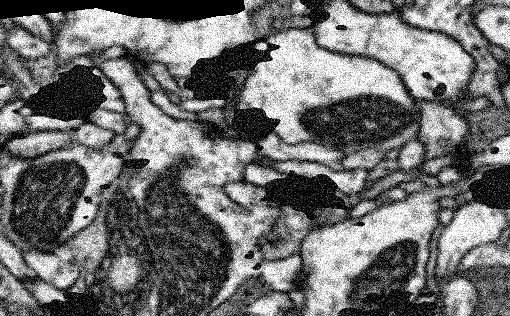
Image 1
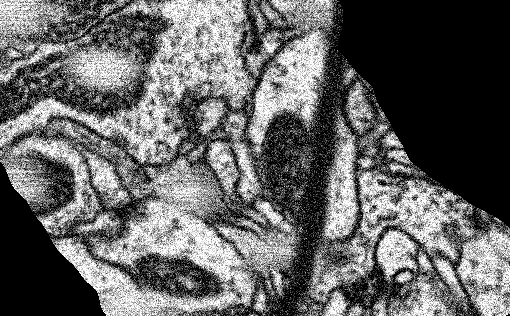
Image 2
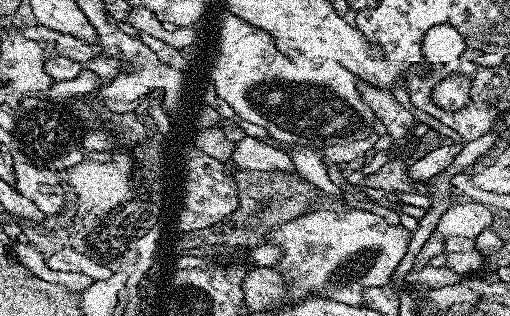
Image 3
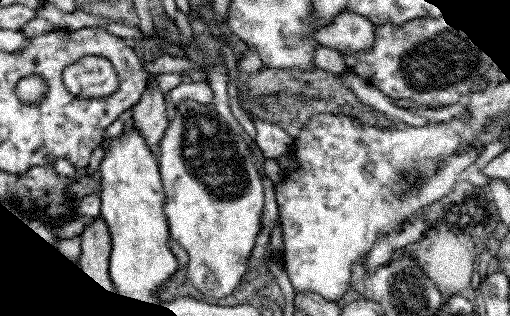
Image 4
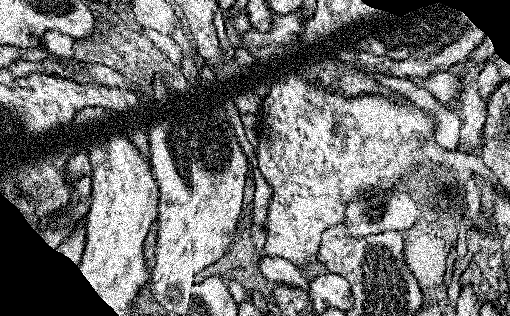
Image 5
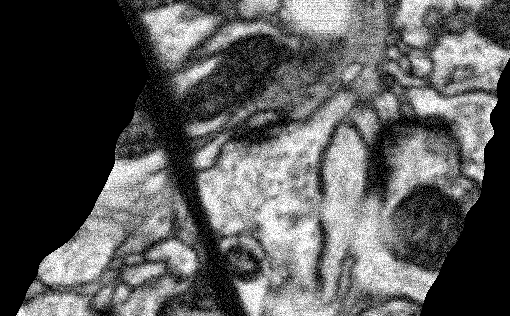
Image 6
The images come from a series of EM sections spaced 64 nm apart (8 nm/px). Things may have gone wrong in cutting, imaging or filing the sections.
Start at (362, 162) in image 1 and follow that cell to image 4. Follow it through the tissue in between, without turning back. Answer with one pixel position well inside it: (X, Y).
(201, 91)

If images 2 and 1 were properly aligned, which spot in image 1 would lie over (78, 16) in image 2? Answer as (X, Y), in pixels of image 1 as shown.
(134, 254)

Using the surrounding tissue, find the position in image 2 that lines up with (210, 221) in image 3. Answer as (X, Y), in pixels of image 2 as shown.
(139, 158)

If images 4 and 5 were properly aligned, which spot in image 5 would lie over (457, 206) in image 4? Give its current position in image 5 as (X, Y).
(436, 194)

